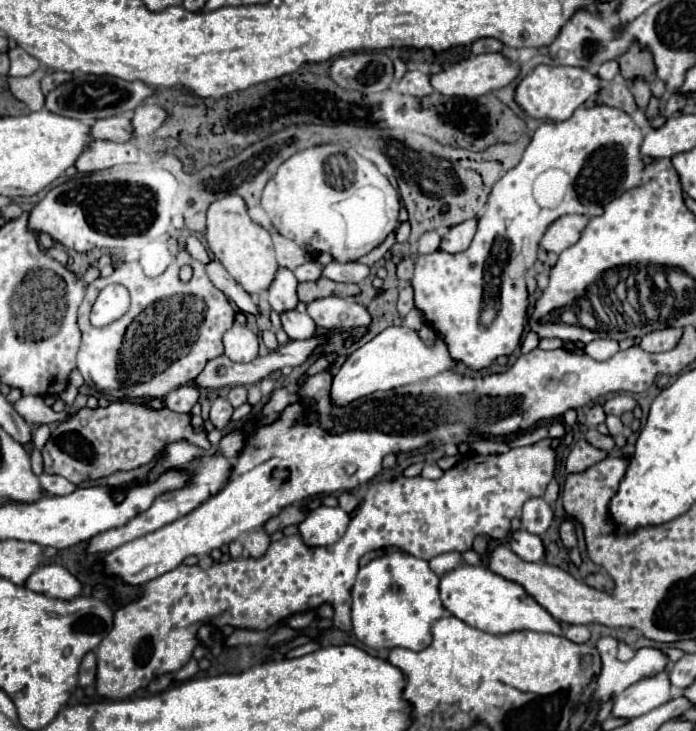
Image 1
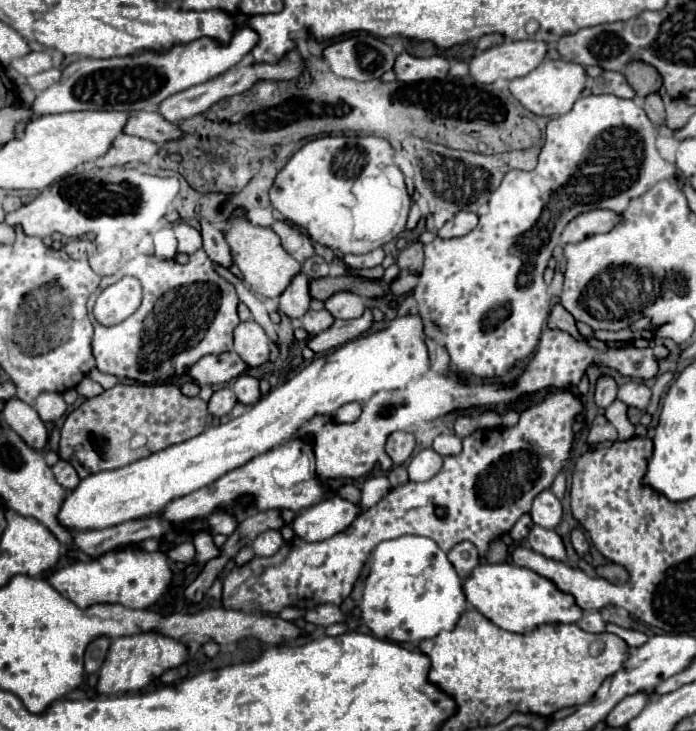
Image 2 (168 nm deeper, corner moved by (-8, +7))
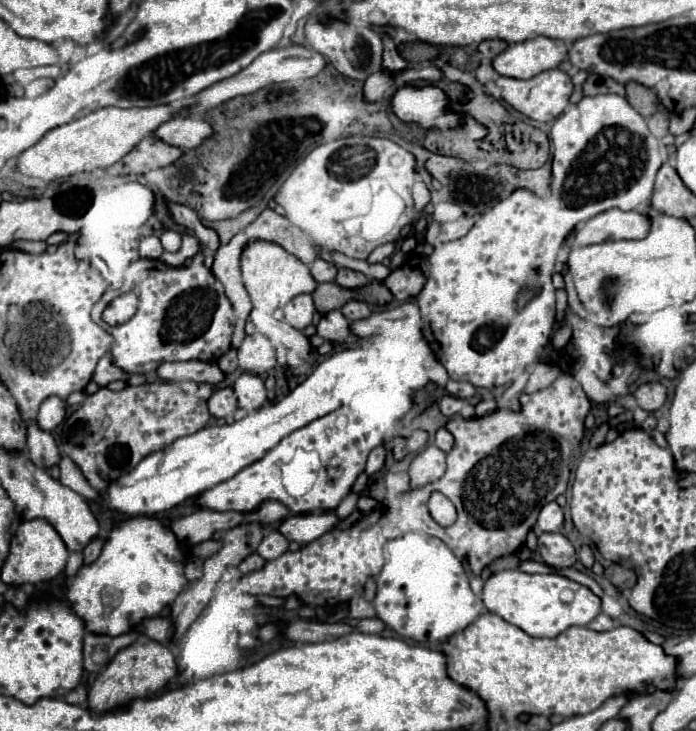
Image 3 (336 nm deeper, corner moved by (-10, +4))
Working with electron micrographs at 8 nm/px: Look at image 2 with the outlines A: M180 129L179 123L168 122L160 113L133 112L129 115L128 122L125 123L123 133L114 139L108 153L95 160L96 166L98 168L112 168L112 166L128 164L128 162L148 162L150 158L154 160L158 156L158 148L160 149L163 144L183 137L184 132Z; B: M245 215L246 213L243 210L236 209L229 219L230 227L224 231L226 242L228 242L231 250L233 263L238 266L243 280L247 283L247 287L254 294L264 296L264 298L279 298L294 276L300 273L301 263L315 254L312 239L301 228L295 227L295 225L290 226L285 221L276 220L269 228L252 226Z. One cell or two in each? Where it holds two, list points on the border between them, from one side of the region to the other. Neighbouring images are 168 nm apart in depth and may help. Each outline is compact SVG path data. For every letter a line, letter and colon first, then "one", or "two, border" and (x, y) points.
A: two, border (123, 133), (149, 139), (160, 146)
B: two, border (269, 228), (278, 236), (281, 245), (295, 259), (301, 262)

